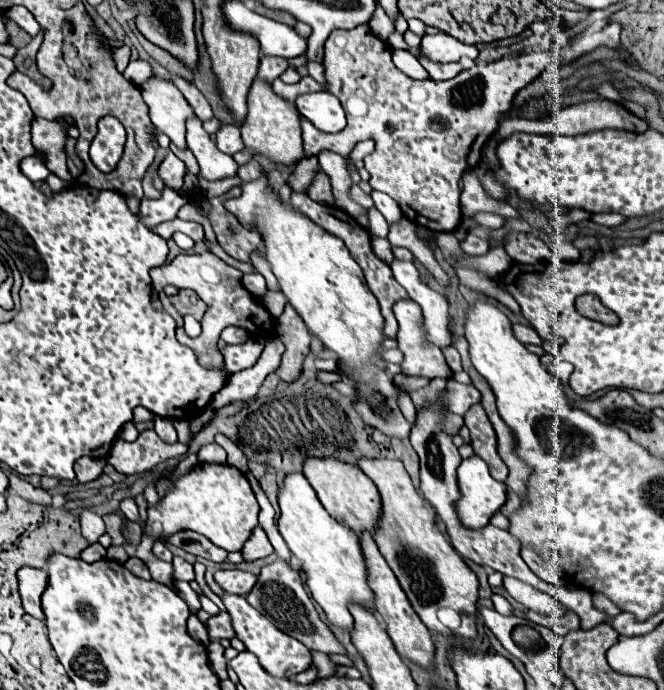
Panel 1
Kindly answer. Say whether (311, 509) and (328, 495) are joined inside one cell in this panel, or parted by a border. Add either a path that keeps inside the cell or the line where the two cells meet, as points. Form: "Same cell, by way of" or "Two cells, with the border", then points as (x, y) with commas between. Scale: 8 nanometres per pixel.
Two cells, with the border (306, 478), (312, 486), (312, 491), (316, 492), (319, 502), (325, 507), (325, 510), (331, 516), (341, 521)

